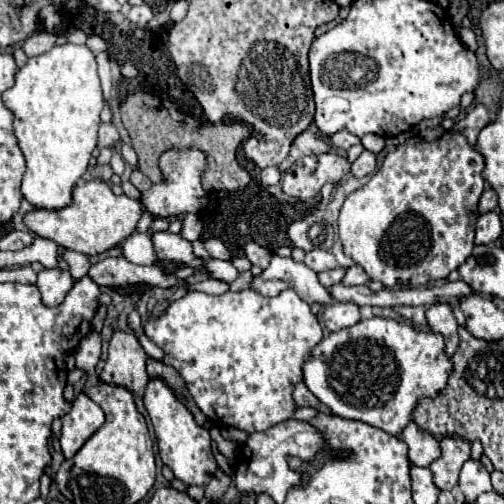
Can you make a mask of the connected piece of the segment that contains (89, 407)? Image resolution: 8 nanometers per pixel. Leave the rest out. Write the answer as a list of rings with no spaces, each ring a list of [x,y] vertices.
[[[80,392],[72,402],[72,410],[62,416],[62,432],[60,432],[60,446],[64,458],[72,458],[82,444],[104,424],[102,408]]]

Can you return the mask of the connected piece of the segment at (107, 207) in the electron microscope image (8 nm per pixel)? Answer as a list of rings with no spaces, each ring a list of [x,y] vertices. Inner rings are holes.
[[[90,180],[76,184],[76,188],[72,190],[72,204],[68,204],[68,208],[60,208],[60,210],[34,208],[24,214],[24,224],[36,236],[50,238],[52,242],[64,246],[66,250],[74,250],[86,256],[96,256],[120,244],[124,238],[128,238],[134,232],[140,216],[142,216],[142,206],[138,200],[132,200],[124,194],[116,196],[112,194],[106,182]]]

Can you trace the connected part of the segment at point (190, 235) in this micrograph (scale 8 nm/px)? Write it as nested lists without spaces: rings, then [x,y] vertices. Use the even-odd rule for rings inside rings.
[[[186,214],[186,216],[182,218],[182,232],[180,232],[180,236],[182,236],[182,238],[188,238],[190,242],[194,242],[194,240],[198,240],[200,232],[202,232],[202,222],[200,222],[200,218],[198,218],[196,214]]]

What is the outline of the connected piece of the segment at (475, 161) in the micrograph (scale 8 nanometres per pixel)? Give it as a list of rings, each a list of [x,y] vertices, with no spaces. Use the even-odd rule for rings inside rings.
[[[426,128],[420,134],[408,138],[394,152],[386,154],[378,172],[362,188],[352,192],[344,200],[340,216],[338,216],[338,236],[340,236],[340,242],[342,242],[344,254],[350,256],[356,264],[360,264],[364,268],[364,272],[370,276],[370,280],[378,280],[386,288],[416,288],[416,286],[426,286],[426,284],[436,282],[436,280],[446,280],[446,276],[452,270],[456,270],[472,254],[472,248],[474,248],[474,228],[476,228],[476,218],[478,218],[478,200],[480,200],[480,194],[484,190],[482,170],[484,170],[484,158],[468,144],[468,140],[462,134],[454,134],[454,132],[448,132],[444,128]]]

